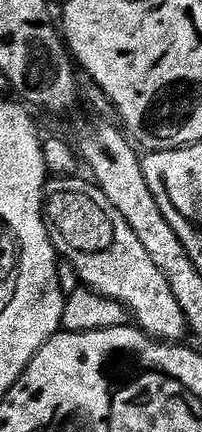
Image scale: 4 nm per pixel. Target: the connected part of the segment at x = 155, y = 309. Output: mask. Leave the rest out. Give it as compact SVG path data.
M52 176L45 179L42 211L48 226L48 239L57 253L68 260L70 266L74 266L83 287L92 288L98 294L118 301L123 308L128 309L129 317L149 336L165 342L179 341L183 337L180 335L185 335L186 332L184 315L166 278L162 278L162 270L154 266L150 254L146 254L142 242L138 242L138 234L130 230L126 218L118 214L114 202L110 202L110 198L106 198L106 194L102 194L102 190L91 179L83 180L82 176Z

